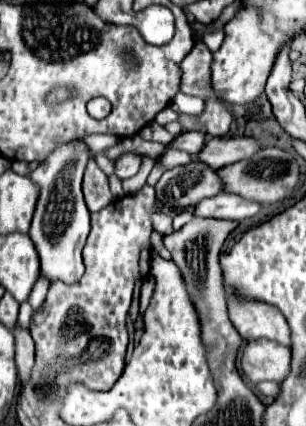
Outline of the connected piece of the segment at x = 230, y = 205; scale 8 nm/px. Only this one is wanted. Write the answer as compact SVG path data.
M218 193L212 199L202 199L198 205L194 205L194 215L206 217L206 219L228 219L228 221L244 221L248 217L254 217L260 211L260 203L246 201L238 195L230 193Z

